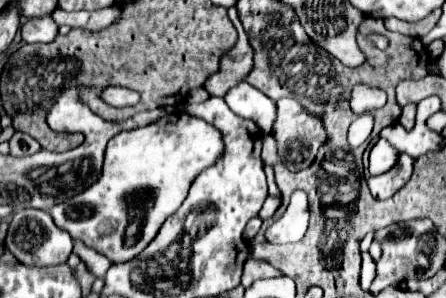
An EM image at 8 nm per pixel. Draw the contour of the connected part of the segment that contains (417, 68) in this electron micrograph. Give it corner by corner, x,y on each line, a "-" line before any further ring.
362,26
358,28
358,46
360,50
370,58
364,66
362,66
362,84
376,84
376,86
382,86
384,92
390,92
396,88
396,84
400,80
418,80
418,78
424,78
428,74
428,62
430,62
430,56
428,56
428,50
426,46
422,44
420,38
412,38
412,40
400,40
400,34
396,32
396,36
388,36
390,40
390,46
380,52
376,50
374,46
366,46
366,34
362,34

